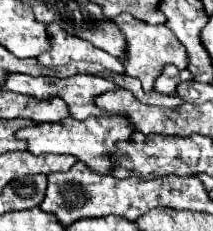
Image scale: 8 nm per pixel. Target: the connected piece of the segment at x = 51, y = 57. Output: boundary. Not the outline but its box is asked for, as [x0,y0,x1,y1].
[37,24,123,74]

